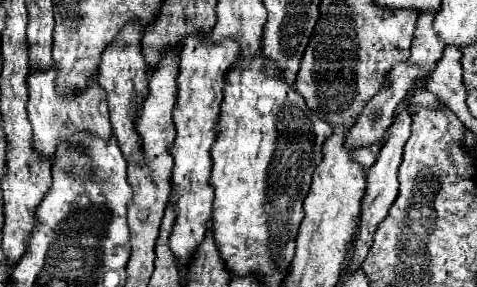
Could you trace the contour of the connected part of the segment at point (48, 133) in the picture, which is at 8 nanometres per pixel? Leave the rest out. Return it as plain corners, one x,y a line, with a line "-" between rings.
54,66
48,70
32,72
28,76
28,92
30,92
28,118
34,128
34,142
32,142
34,148
40,154
52,158
56,152
56,144
60,144
64,138
78,146
80,139
74,134
74,130
62,128
66,122
78,130
86,130
86,132
92,132
92,134
108,140
108,136
112,134
112,126
108,120
108,98
106,98
104,88
98,84
98,74
90,76
88,86
84,90
72,90
70,94
58,94
56,78
58,78
58,70

